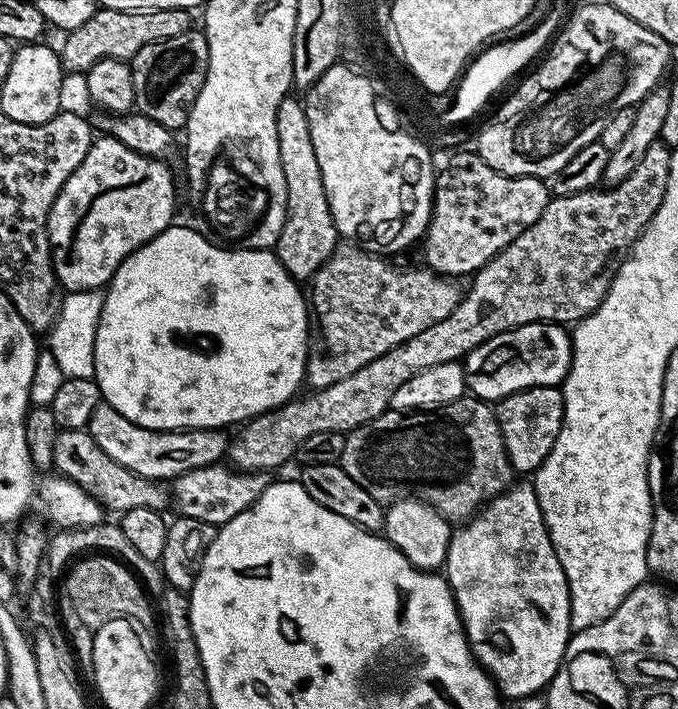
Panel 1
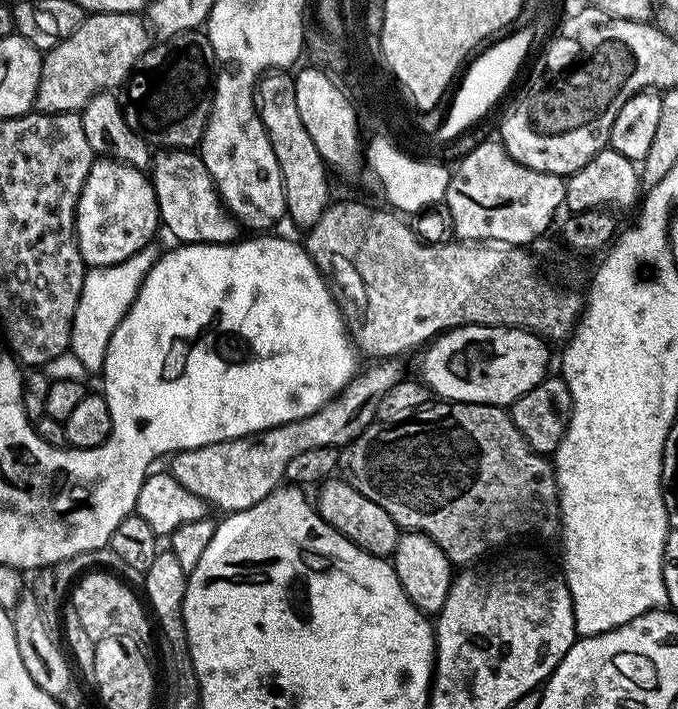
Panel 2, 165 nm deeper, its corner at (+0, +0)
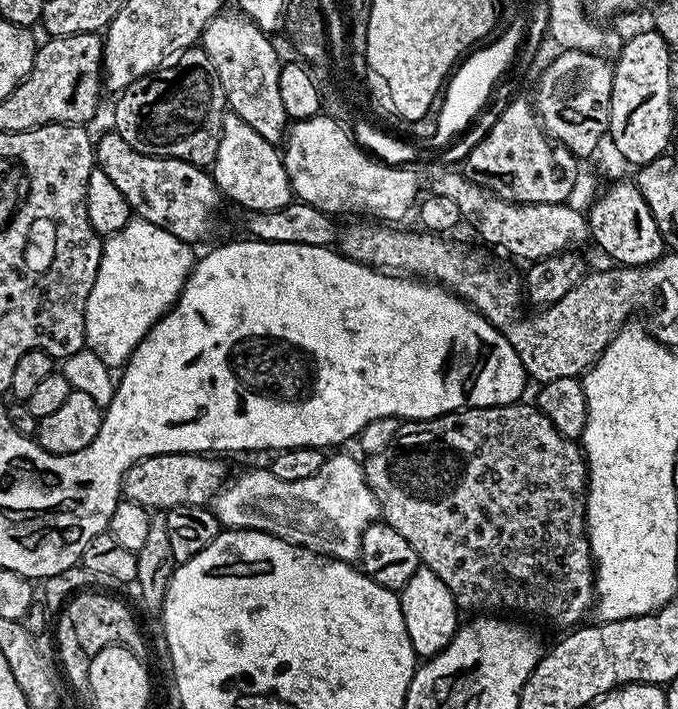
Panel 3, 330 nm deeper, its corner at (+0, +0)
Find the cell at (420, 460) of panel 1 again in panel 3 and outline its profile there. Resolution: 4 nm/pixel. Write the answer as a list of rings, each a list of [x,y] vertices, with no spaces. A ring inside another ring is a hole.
[[[524,403],[504,404],[501,408],[461,408],[459,412],[447,412],[445,416],[436,416],[432,420],[417,420],[414,428],[420,432],[401,431],[392,443],[363,461],[364,477],[380,504],[383,523],[398,530],[398,534],[402,534],[402,538],[414,546],[414,554],[418,554],[421,565],[434,570],[434,574],[446,582],[446,590],[454,594],[461,609],[469,608],[472,614],[496,614],[501,611],[499,608],[509,608],[512,612],[529,612],[532,616],[541,616],[554,627],[568,630],[579,625],[587,612],[589,615],[596,595],[592,551],[588,545],[588,529],[584,519],[588,465],[577,441],[558,434],[550,418],[539,412],[535,403]]]

